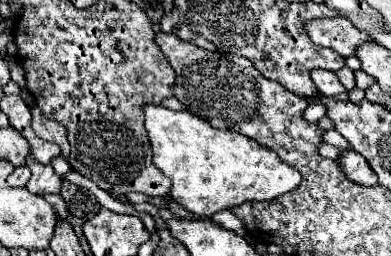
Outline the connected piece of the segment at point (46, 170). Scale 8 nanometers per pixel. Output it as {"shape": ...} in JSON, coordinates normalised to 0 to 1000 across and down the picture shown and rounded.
{"shape":[[[79,605],[64,621],[69,652],[79,660],[79,699],[69,707],[69,738],[90,762],[110,754],[151,754],[156,746],[156,691],[136,668],[130,645],[110,645],[90,629]]]}

